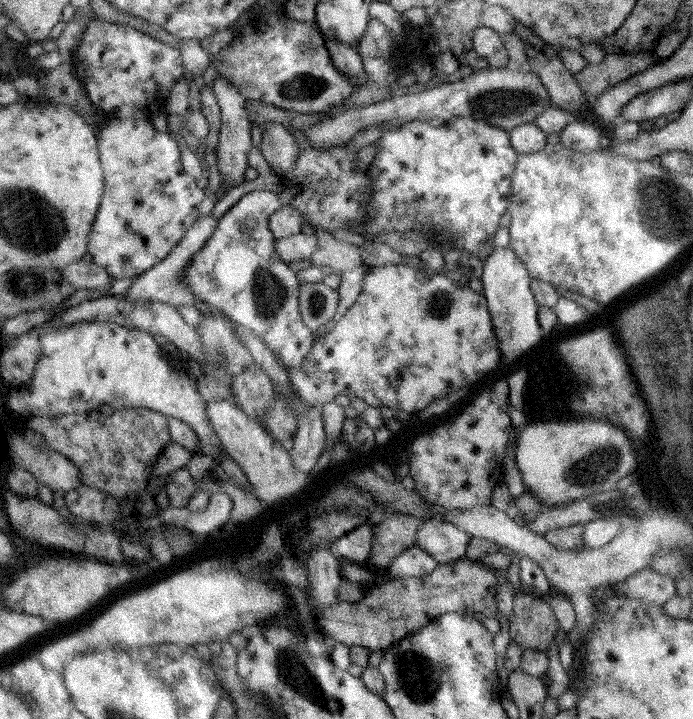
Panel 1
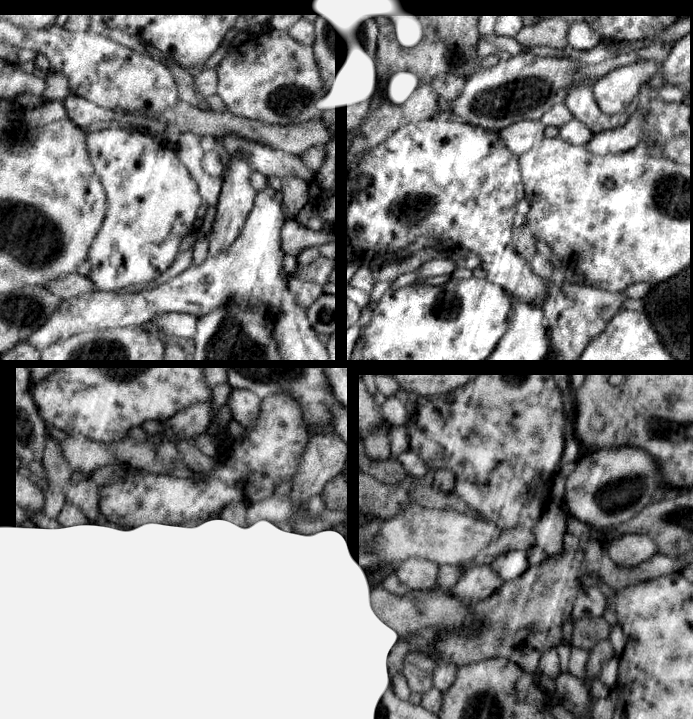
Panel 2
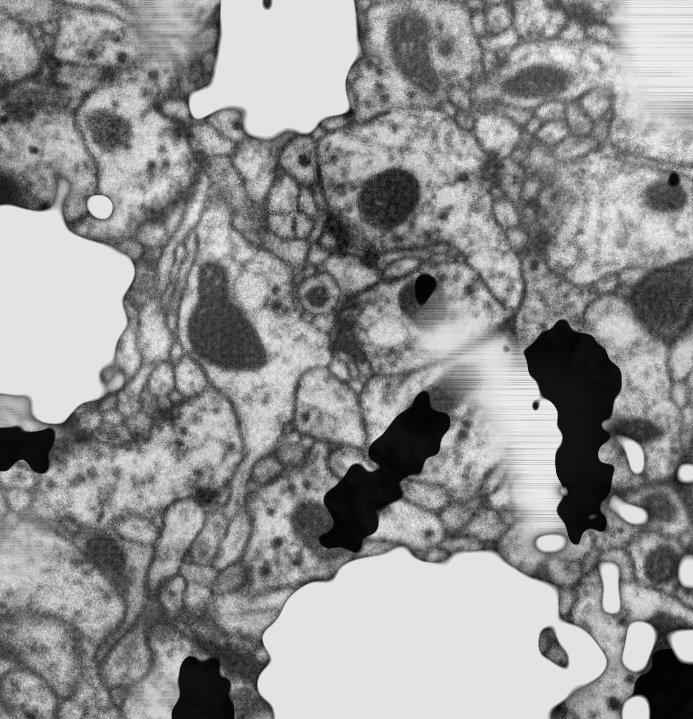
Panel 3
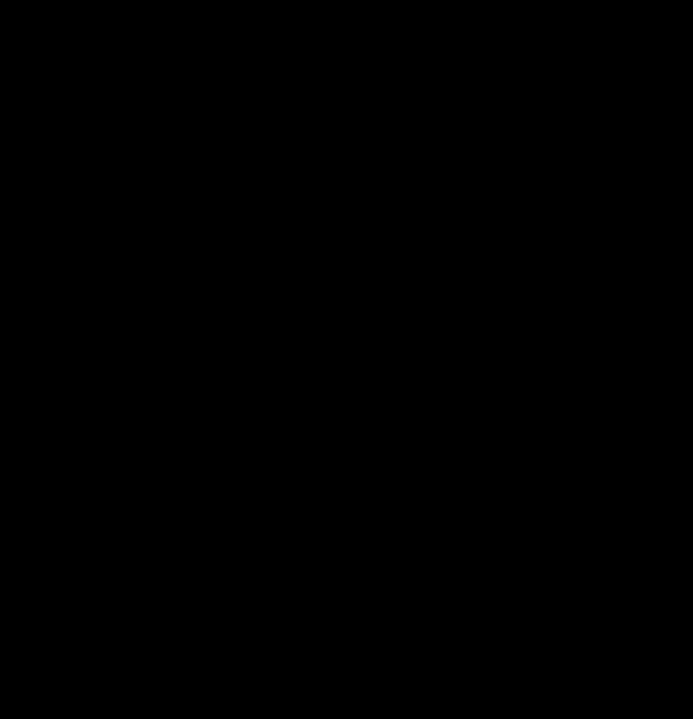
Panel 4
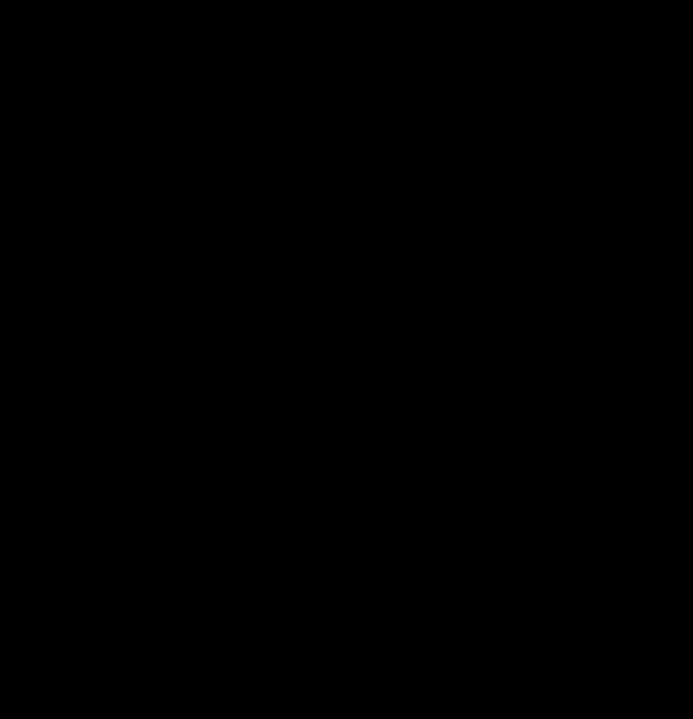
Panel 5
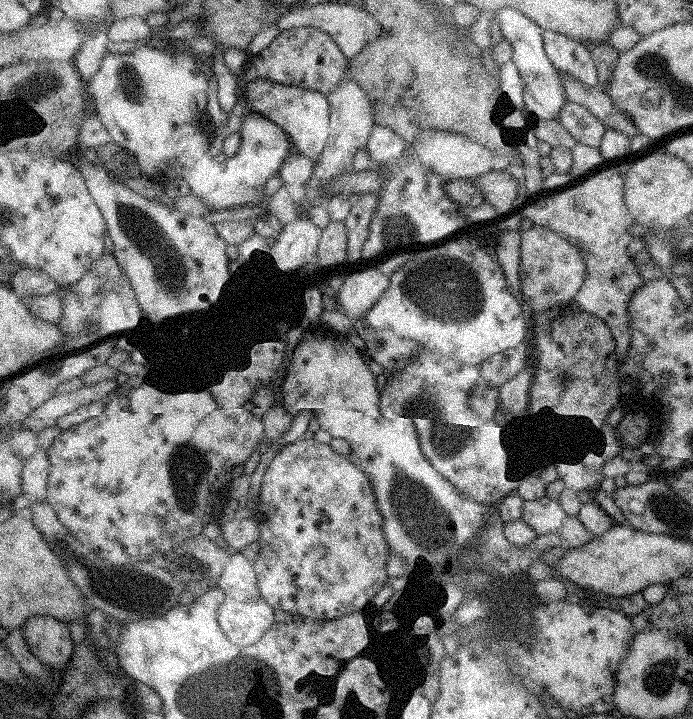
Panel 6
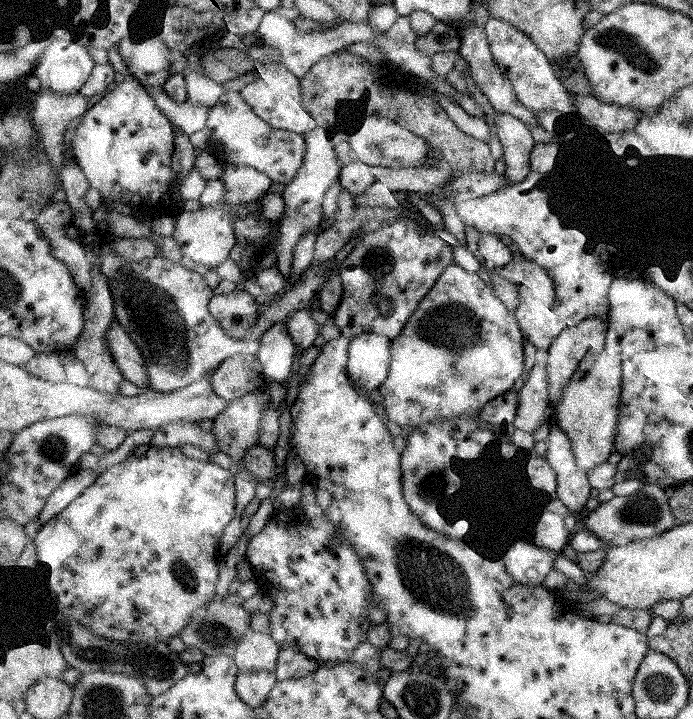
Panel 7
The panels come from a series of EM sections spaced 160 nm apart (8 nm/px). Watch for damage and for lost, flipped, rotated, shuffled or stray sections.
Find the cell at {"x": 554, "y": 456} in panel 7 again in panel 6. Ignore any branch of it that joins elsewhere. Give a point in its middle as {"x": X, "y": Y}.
{"x": 572, "y": 473}

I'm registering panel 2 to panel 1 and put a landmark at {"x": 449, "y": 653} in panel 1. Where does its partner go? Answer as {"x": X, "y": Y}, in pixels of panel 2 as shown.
{"x": 509, "y": 673}

